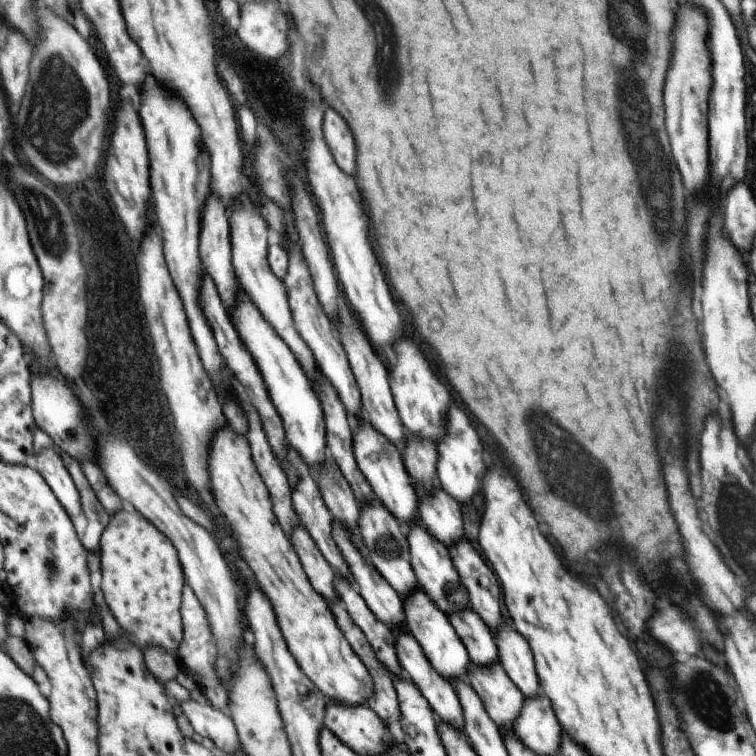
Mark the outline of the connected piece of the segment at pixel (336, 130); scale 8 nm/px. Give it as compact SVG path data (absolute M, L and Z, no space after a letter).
M329 108L325 112L325 140L329 140L329 148L333 148L333 156L337 156L337 164L355 176L355 142L345 124L345 120Z

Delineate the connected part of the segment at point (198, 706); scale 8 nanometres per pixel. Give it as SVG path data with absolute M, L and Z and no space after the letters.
M179 701L182 713L188 718L194 732L209 738L214 746L226 753L239 751L240 740L231 716L214 709L211 704L197 701Z

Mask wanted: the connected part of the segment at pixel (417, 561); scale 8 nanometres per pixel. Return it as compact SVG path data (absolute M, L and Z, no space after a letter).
M419 519L408 524L406 539L410 552L410 565L421 590L449 616L450 612L469 606L468 594L452 565L448 550L425 527Z

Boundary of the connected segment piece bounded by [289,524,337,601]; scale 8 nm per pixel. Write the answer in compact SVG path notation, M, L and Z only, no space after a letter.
M301 524L293 525L289 536L312 587L327 601L337 598L334 589L336 574L315 546L305 527Z

